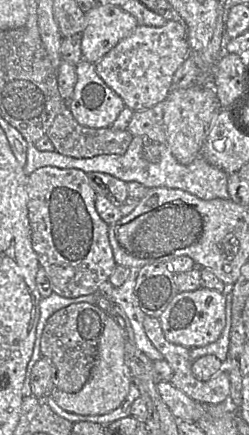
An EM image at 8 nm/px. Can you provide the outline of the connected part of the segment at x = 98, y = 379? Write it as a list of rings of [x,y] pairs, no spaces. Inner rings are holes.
[[[112,317],[105,322],[99,340],[98,353],[84,386],[75,393],[67,393],[55,389],[50,397],[65,411],[79,415],[103,415],[117,409],[130,391],[132,376],[125,363],[125,340],[121,327]]]

